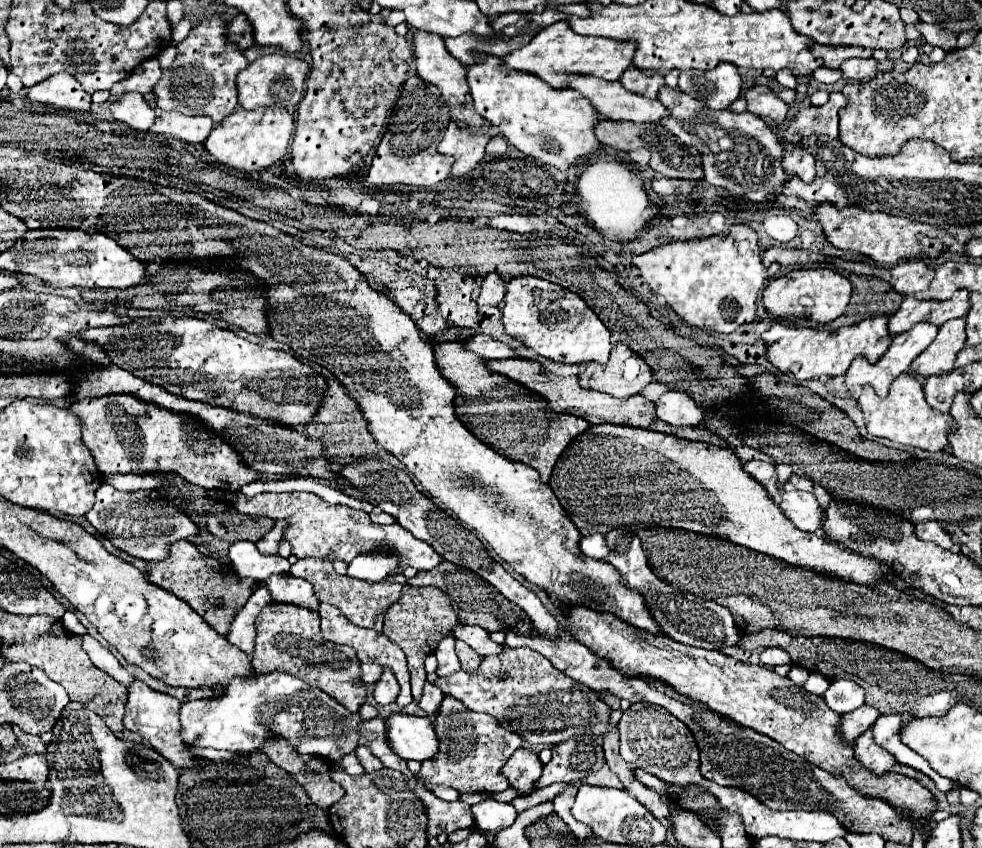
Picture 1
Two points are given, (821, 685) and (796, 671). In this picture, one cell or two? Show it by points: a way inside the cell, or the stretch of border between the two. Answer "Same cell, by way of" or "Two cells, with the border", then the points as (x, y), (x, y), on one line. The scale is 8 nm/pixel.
Two cells, with the border (801, 687), (802, 685), (804, 685), (804, 683), (806, 683), (806, 679), (808, 679), (808, 675), (810, 675), (810, 673)

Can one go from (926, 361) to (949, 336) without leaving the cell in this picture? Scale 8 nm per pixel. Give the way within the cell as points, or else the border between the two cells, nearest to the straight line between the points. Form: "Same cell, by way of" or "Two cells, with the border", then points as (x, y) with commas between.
Same cell, by way of (943, 354)

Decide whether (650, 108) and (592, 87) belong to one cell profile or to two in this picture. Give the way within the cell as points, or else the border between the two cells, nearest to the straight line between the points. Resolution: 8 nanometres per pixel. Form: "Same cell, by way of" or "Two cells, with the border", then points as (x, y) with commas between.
Same cell, by way of (619, 100)

